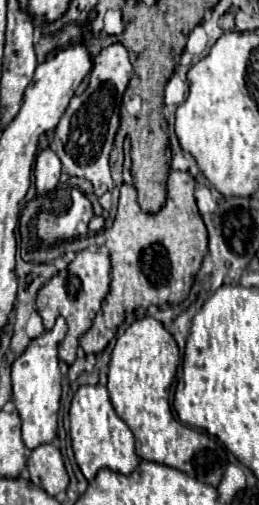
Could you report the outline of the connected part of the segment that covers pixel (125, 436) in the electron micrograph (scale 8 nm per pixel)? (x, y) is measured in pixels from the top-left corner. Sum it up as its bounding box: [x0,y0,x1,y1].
[69,386,138,480]

